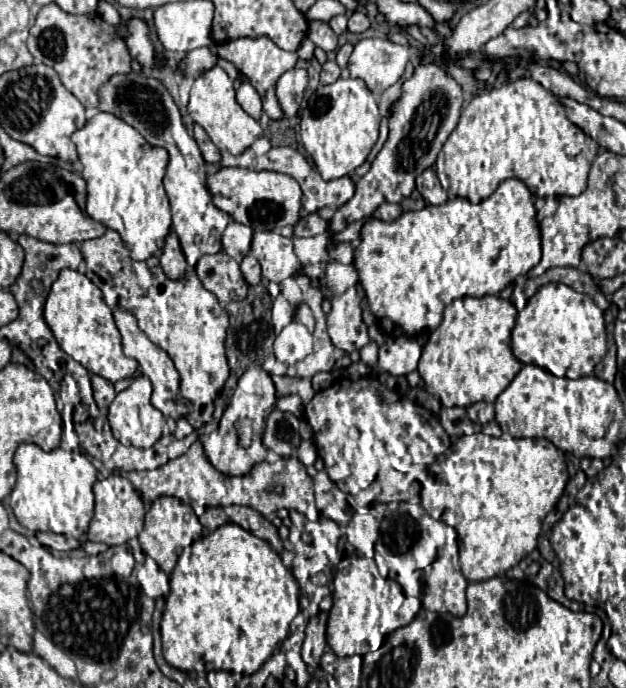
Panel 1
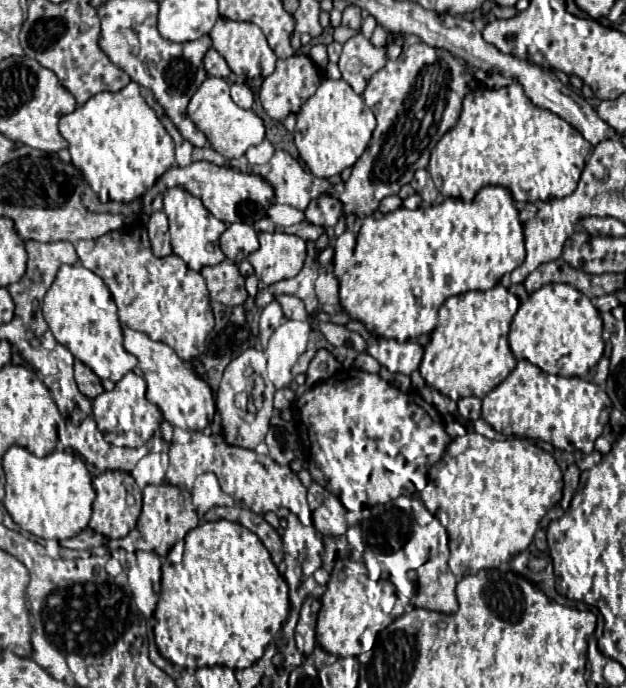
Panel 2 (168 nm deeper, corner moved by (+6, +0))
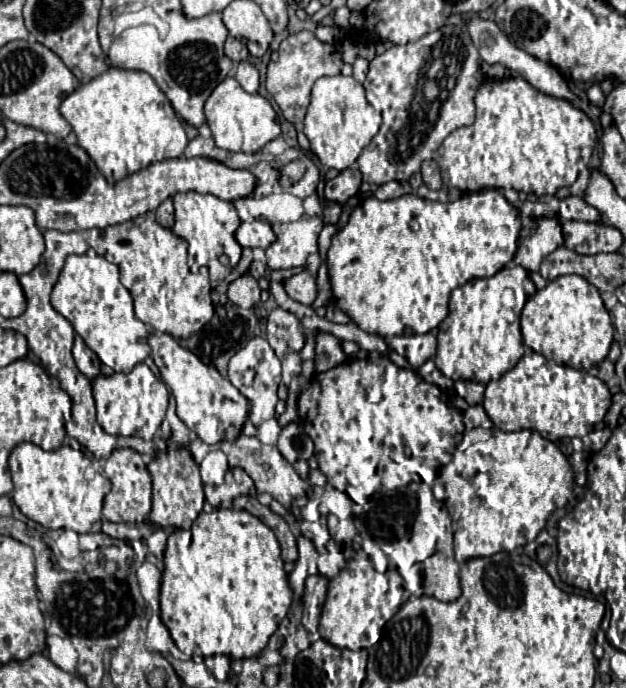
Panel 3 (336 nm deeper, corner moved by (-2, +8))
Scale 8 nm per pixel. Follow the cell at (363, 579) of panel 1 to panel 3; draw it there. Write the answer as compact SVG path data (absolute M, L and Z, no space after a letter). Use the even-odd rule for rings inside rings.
M352 558L348 560L346 568L330 580L318 632L326 642L338 648L370 648L378 642L382 626L398 612L398 608L409 597L410 594L404 590L403 579L397 571L387 570L374 574L374 566L368 558Z

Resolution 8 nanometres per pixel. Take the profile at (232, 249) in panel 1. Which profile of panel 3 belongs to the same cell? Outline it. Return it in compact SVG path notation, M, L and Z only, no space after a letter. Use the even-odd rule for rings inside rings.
M266 220L242 222L236 230L236 240L242 248L266 248L274 242L274 232Z

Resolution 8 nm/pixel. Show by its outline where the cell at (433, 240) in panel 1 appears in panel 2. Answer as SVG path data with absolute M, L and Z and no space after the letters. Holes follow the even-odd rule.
M502 186L482 188L472 202L448 198L442 204L420 206L418 210L400 206L390 214L376 210L364 218L350 216L346 232L336 238L332 258L334 276L340 284L340 304L350 320L362 322L372 336L398 342L414 342L418 336L430 334L438 322L438 308L446 298L468 290L490 290L526 258L518 210L510 192Z

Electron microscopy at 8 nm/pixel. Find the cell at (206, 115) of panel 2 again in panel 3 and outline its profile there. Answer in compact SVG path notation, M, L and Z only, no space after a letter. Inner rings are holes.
M224 78L208 96L204 114L218 148L228 152L258 152L266 142L280 136L280 124L274 108L260 94L248 94L234 78Z

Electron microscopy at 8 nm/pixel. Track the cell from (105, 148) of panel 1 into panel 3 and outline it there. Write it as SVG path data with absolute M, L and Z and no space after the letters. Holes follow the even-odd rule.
M110 68L68 94L60 106L72 126L78 146L88 152L108 184L116 184L166 158L180 158L188 144L186 132L156 82L138 70Z

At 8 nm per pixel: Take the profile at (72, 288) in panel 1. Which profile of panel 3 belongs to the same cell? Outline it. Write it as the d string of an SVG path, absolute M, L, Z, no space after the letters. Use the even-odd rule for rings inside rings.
M72 254L72 256L68 256L66 264L60 272L60 278L52 290L50 300L52 300L54 310L58 314L62 314L72 324L72 328L76 330L76 334L82 336L86 346L102 360L102 364L110 366L114 372L128 372L134 364L138 364L150 356L150 346L146 342L142 342L142 338L148 336L148 326L142 324L134 316L132 296L122 286L120 278L118 278L118 266L108 262L106 258L102 258L98 254L82 254L82 256Z

